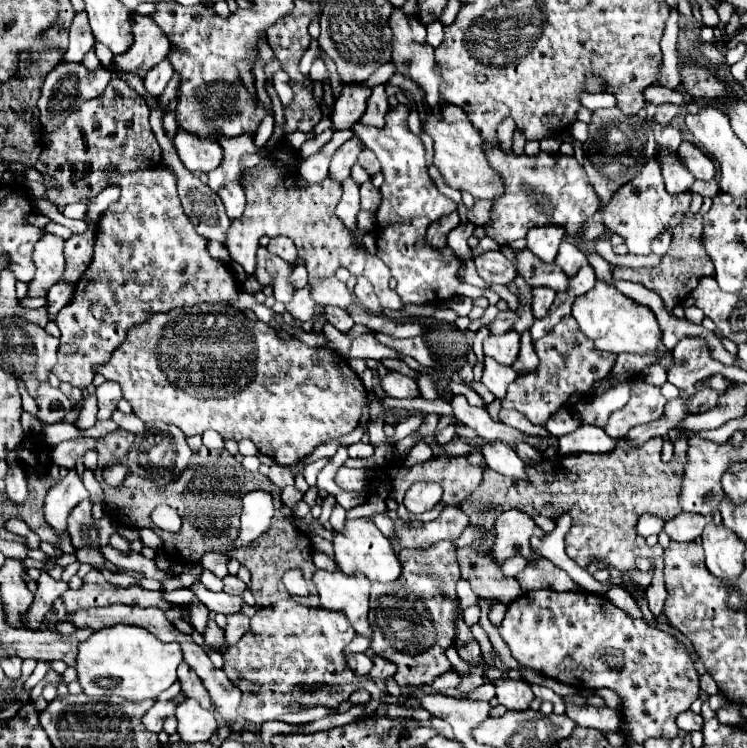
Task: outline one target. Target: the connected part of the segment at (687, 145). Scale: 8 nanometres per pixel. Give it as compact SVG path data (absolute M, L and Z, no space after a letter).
M682 142L678 148L680 162L698 178L698 180L712 180L714 178L714 162L706 156L698 146L692 142Z

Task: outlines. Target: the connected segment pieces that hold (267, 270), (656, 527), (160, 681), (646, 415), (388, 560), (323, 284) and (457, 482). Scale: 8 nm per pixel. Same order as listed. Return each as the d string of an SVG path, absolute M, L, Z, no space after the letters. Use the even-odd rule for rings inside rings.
M266 248L258 250L258 266L256 266L254 276L264 286L270 284L274 288L274 298L284 304L290 302L296 292L296 288L288 282L290 274L292 274L292 264L270 254Z
M642 514L642 516L638 518L636 530L638 530L638 534L640 534L642 538L648 538L650 534L660 534L660 532L662 532L662 526L664 526L664 522L662 522L658 516Z
M108 626L98 632L92 632L92 636L80 644L80 652L76 656L76 672L78 672L78 682L88 698L118 696L124 700L142 702L148 698L154 700L160 692L164 692L170 684L176 682L176 668L180 660L182 660L180 644L174 642L166 644L154 638L154 634L150 634L148 630L142 630L140 626Z
M640 382L632 388L632 398L628 404L610 416L604 432L610 438L624 438L634 426L658 420L664 412L664 404L666 398L662 396L660 388Z
M356 518L356 520L346 520L346 528L342 534L334 532L334 554L336 554L336 564L344 574L364 574L372 582L392 582L398 580L402 574L402 564L398 556L392 552L390 542L386 536L376 528L376 524L368 518Z
M328 278L328 280L318 280L312 284L312 296L318 300L318 304L322 306L338 306L342 310L348 310L350 304L354 302L352 292L346 288L344 282L340 282L338 278Z
M454 456L454 458L430 458L428 462L414 464L414 466L408 468L406 472L400 472L400 470L398 470L398 472L396 472L396 478L390 480L390 486L392 486L390 498L394 498L394 500L400 504L400 518L404 518L404 520L408 520L408 518L418 518L418 520L428 522L428 520L434 520L434 518L440 514L442 506L460 506L460 502L466 500L466 498L480 486L480 482L482 482L482 468L480 468L480 466L470 466L470 464L466 462L466 456ZM422 480L438 482L438 484L442 486L442 490L444 490L442 500L440 500L432 510L428 510L426 514L410 514L410 512L402 506L402 498L404 498L404 494L406 494L406 490L408 490L410 484L422 482Z

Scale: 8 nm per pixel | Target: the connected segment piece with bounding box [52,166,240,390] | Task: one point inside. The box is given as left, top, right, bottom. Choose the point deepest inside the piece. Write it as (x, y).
(148, 258)

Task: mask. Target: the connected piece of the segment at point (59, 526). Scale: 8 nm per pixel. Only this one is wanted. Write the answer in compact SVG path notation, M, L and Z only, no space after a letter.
M70 470L58 486L50 488L46 498L44 498L44 518L46 524L62 538L68 528L66 528L66 520L70 516L70 512L74 510L74 506L82 500L88 498L88 490L84 488L84 484L80 482L76 470Z

